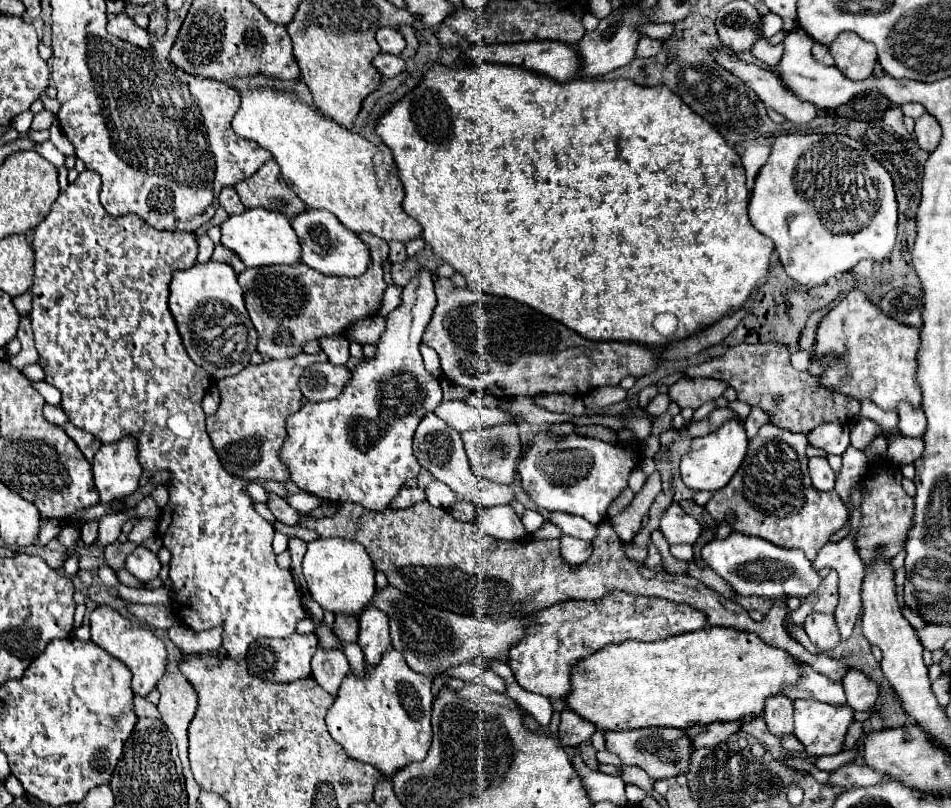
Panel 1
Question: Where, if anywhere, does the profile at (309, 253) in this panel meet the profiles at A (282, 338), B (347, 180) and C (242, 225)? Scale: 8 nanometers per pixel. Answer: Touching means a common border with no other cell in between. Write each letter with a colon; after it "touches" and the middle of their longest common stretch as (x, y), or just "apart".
A: touches (339, 275)
B: touches (335, 216)
C: touches (297, 238)

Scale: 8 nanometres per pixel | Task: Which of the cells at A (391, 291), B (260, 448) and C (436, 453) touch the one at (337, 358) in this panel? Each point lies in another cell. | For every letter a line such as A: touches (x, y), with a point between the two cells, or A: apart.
A: apart
B: touches (325, 354)
C: apart

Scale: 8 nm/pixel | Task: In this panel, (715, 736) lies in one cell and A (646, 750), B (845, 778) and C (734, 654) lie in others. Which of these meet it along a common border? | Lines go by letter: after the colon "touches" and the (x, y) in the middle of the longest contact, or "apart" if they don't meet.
A: touches (689, 738)
B: apart
C: touches (713, 722)

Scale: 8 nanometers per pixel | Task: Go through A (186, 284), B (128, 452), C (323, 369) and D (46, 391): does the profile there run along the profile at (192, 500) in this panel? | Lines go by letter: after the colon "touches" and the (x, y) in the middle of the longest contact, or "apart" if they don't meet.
A: touches (178, 330)
B: touches (135, 448)
C: apart
D: touches (55, 388)

